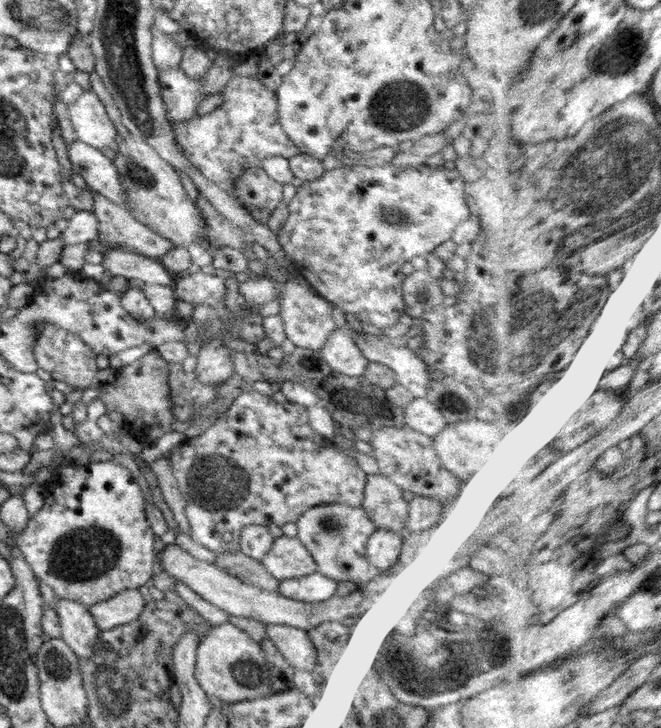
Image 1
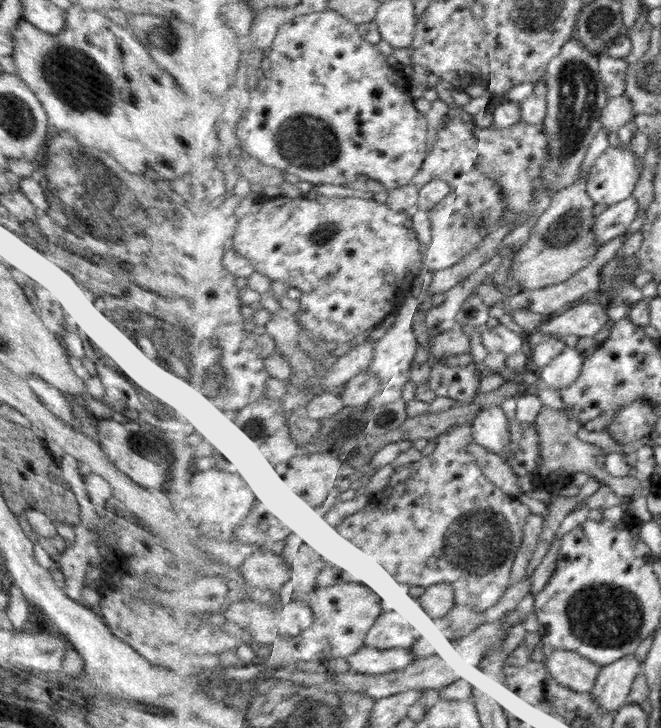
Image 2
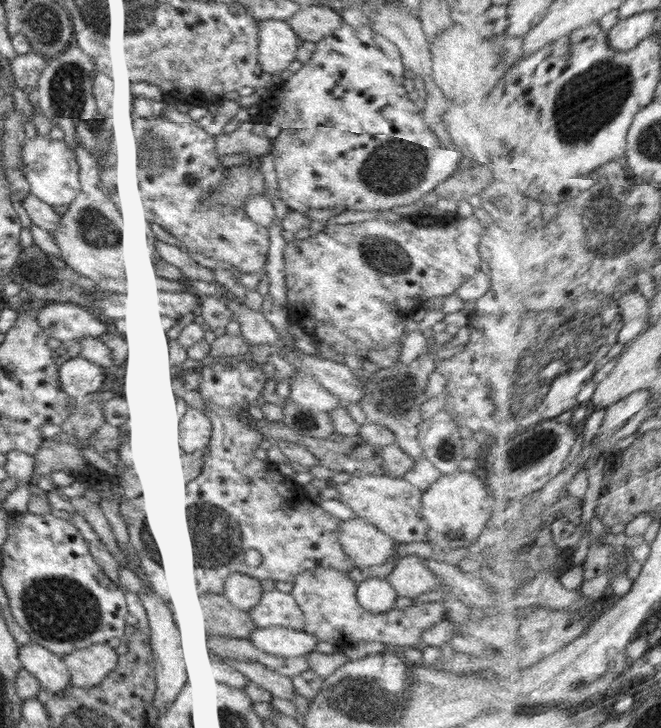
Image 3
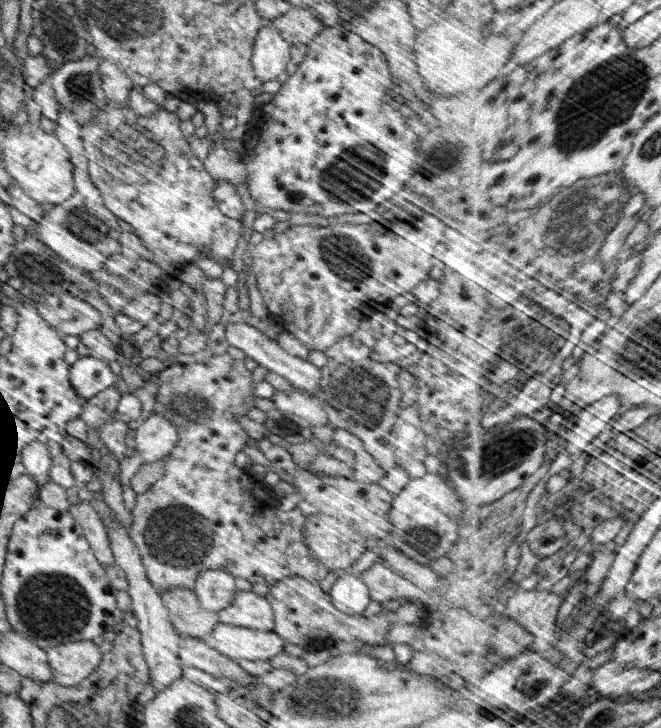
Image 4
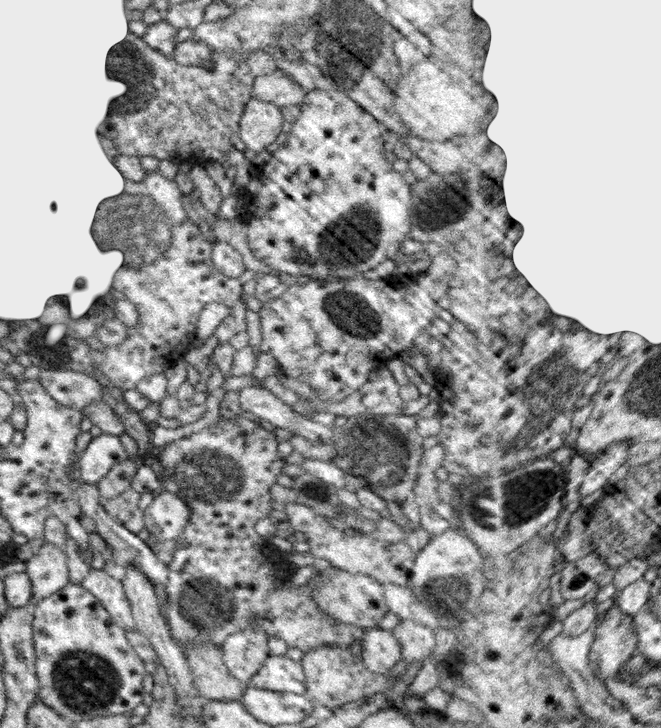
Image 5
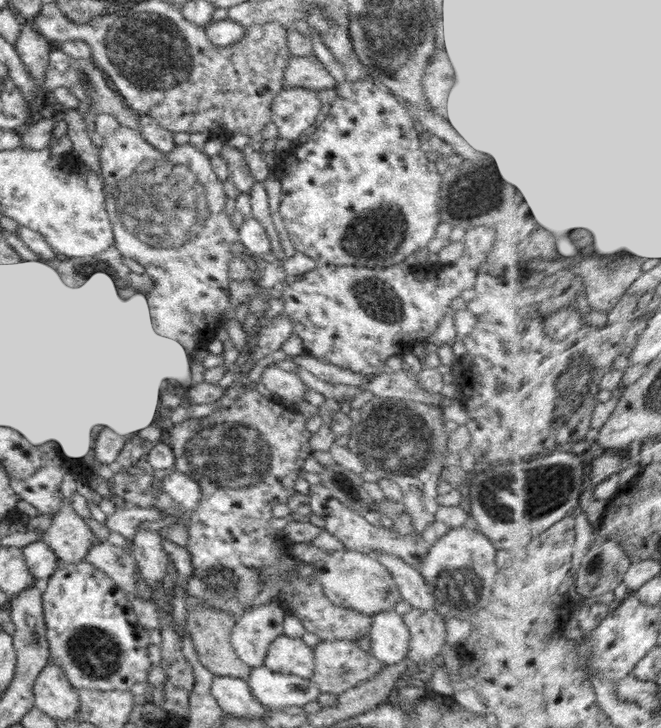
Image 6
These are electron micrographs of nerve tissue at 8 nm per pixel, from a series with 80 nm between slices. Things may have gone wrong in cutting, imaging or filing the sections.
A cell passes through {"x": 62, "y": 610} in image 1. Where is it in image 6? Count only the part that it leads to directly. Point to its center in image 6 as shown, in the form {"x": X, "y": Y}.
{"x": 53, "y": 694}

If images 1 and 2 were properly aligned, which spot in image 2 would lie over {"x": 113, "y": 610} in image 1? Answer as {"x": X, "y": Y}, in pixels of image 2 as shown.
{"x": 571, "y": 674}

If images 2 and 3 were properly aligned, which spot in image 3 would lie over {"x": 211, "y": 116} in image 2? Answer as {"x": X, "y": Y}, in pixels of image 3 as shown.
{"x": 467, "y": 134}

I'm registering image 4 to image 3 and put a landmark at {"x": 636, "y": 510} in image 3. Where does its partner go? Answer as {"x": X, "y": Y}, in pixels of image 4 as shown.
{"x": 612, "y": 511}

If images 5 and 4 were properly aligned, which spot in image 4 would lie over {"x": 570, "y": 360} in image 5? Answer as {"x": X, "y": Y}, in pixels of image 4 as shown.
{"x": 557, "y": 319}

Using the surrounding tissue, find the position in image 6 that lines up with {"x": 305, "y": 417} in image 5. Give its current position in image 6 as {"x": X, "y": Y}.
{"x": 330, "y": 401}

